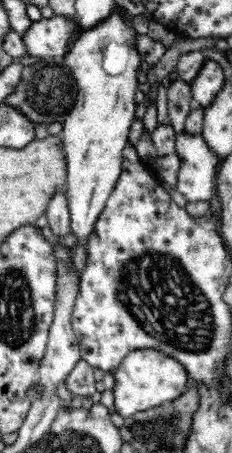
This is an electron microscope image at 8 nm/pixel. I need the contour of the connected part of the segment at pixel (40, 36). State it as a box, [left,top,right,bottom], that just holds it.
[21,17,75,58]

